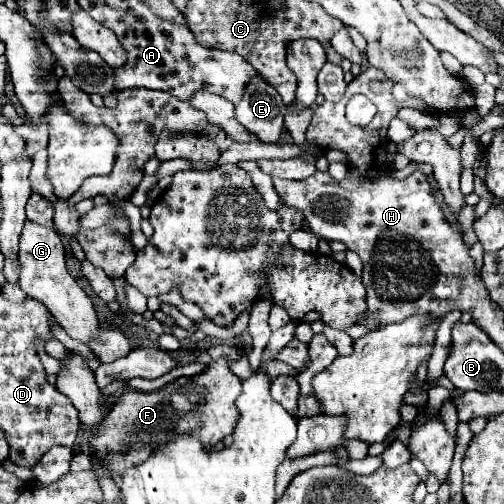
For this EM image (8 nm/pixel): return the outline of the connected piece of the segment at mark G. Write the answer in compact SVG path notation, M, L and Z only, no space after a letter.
M34 221L24 223L24 231L20 235L20 289L48 307L54 319L64 327L64 331L82 343L88 343L98 331L98 319L92 307L90 297L80 289L80 285L72 279L64 265L64 245L54 227L38 225Z

